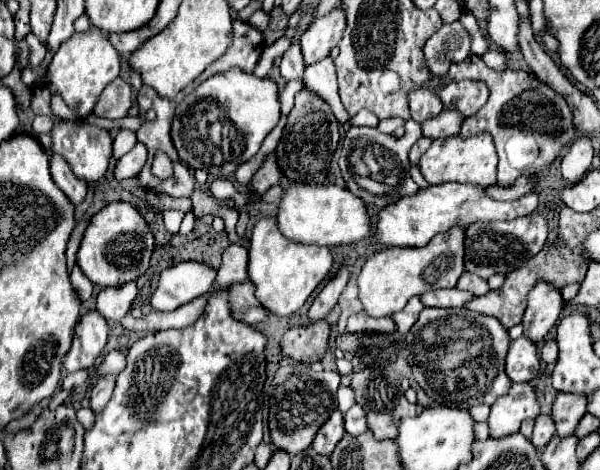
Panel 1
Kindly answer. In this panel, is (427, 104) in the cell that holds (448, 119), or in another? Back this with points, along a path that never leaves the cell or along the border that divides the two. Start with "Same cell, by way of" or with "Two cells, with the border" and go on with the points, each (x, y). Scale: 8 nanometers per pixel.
Two cells, with the border (421, 125), (424, 125), (424, 123), (426, 121), (429, 121), (430, 119), (436, 118), (439, 114), (441, 114), (441, 112), (443, 112), (444, 109)

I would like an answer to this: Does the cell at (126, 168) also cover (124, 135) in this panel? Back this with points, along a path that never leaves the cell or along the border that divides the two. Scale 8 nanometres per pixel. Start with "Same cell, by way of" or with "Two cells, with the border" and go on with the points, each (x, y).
Two cells, with the border (118, 160), (125, 156), (127, 152), (130, 152), (135, 147), (135, 144), (138, 141)

